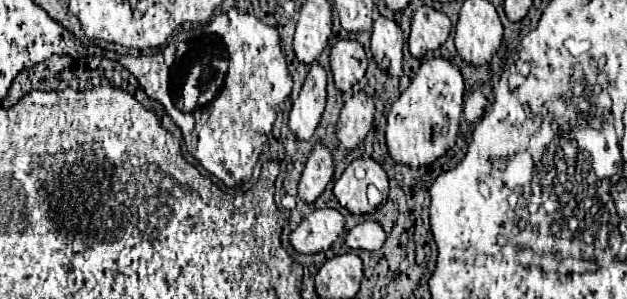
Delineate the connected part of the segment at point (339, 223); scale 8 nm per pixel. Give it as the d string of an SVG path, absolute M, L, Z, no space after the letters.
M320 208L308 214L290 234L290 244L296 252L316 254L328 250L344 230L344 216L332 208Z

